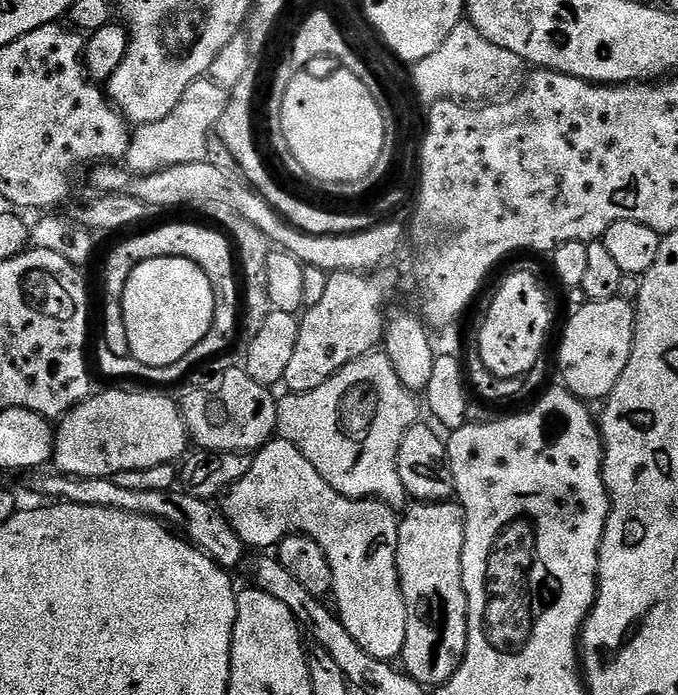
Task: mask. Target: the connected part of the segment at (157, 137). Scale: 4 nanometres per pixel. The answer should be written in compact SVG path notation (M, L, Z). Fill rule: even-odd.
M210 78L195 80L182 94L178 106L158 122L141 124L131 133L123 163L133 174L160 172L164 168L183 163L207 161L206 146L209 136L219 125L222 110L226 110L229 89L218 86Z

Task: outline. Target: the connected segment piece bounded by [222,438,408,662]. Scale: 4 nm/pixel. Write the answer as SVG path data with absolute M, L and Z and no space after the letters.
M283 438L269 440L263 448L259 449L252 456L250 470L246 470L243 478L237 484L233 484L231 488L227 489L223 500L222 511L224 515L228 517L228 521L234 526L234 530L239 534L241 540L244 541L249 549L275 549L285 536L303 534L314 537L318 542L318 546L322 546L322 550L326 550L326 558L330 562L332 587L334 589L334 597L336 596L336 604L334 603L335 611L340 617L342 626L346 626L346 630L350 630L350 635L354 637L354 642L358 642L358 646L362 646L362 650L366 650L366 654L370 654L379 660L392 662L403 653L404 643L406 642L406 618L408 617L408 611L406 610L404 595L400 589L400 575L398 574L398 566L396 565L396 559L398 558L398 530L400 529L400 516L398 515L397 509L391 508L388 504L383 504L380 500L373 500L371 498L354 500L351 496L338 494L338 490L334 490L334 486L330 486L326 482L326 478L322 478L322 474L318 474L318 470L314 470L314 466L304 457L302 450L298 450L291 442Z

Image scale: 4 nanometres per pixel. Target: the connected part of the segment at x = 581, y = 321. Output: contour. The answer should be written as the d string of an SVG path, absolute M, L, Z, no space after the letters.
M607 300L581 303L581 308L568 320L564 337L560 340L560 376L563 387L582 401L603 402L618 386L626 362L630 362L630 350L636 333L636 310L629 301Z

